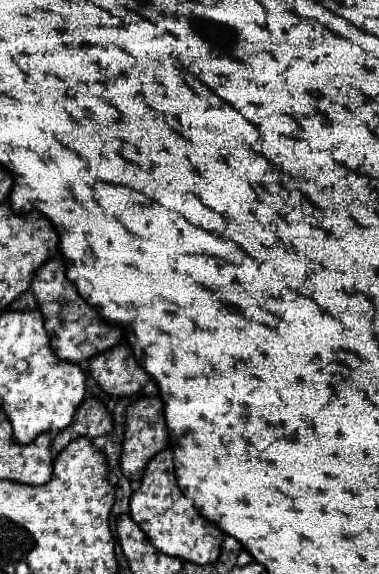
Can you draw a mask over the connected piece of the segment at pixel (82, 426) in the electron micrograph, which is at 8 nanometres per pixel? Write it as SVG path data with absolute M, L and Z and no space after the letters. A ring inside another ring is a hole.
M87 398L79 406L73 422L65 430L57 432L57 436L53 438L53 450L61 452L71 440L79 436L97 438L109 434L111 430L113 430L113 416L107 410L105 402L101 398Z

